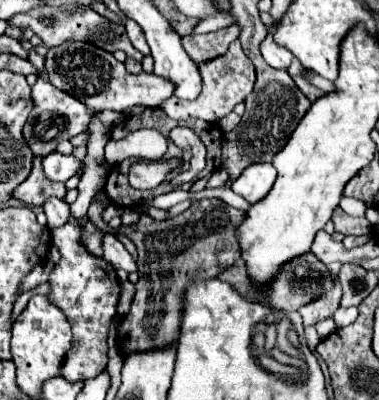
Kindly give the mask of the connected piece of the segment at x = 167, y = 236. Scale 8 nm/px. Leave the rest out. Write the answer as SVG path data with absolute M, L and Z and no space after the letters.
M211 198L193 202L191 208L173 220L157 222L143 212L137 224L112 228L101 218L105 208L93 201L87 212L89 219L103 232L119 230L121 234L129 236L139 252L137 292L129 312L121 318L117 328L119 352L129 356L129 352L151 352L177 344L181 294L185 284L191 278L213 276L215 272L221 274L225 268L235 264L235 260L241 256L237 228L245 220L245 212L231 208L219 198Z

